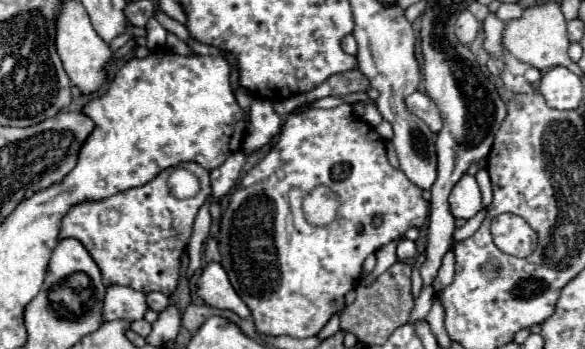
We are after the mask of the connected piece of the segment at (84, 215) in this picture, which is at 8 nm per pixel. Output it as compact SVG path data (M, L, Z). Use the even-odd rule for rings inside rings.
M184 162L180 166L188 168L194 174L200 174L202 188L196 198L178 200L170 196L166 186L170 170L162 170L144 186L118 192L104 200L86 200L74 204L60 222L58 240L78 238L82 246L86 246L94 262L98 262L104 286L120 284L140 292L158 290L170 296L178 286L180 258L188 246L198 208L212 192L210 174L200 164Z

